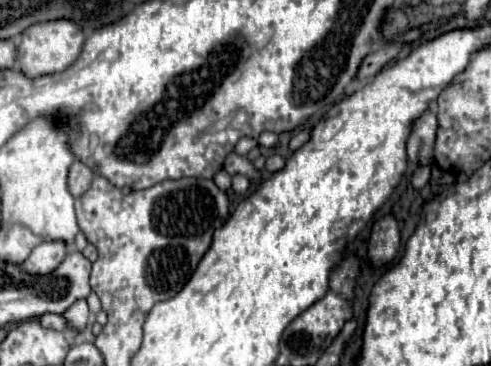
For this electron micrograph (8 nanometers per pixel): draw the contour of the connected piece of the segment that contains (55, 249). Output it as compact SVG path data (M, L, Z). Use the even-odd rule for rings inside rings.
M43 242L29 254L29 258L21 266L29 274L49 274L61 264L67 252L69 246L65 242Z

